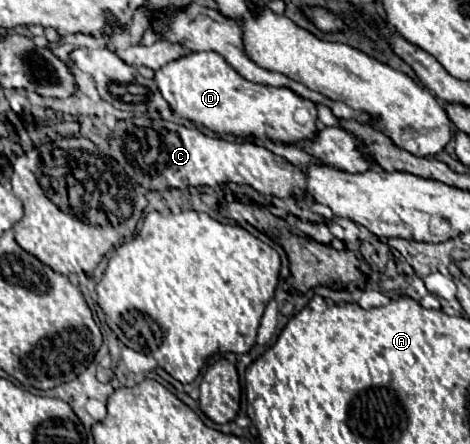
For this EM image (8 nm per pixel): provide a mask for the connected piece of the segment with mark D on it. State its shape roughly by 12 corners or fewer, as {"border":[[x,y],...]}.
{"border":[[214,51],[154,81],[214,133],[310,141],[316,105],[238,75]]}

